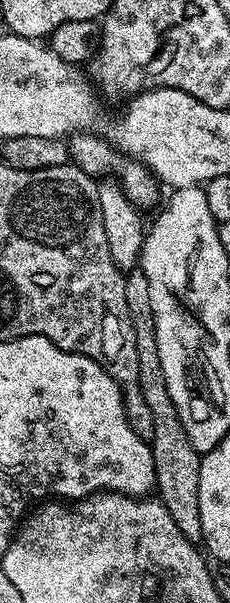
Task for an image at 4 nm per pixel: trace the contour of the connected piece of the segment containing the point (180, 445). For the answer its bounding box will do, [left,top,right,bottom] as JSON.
[126,270,202,542]

